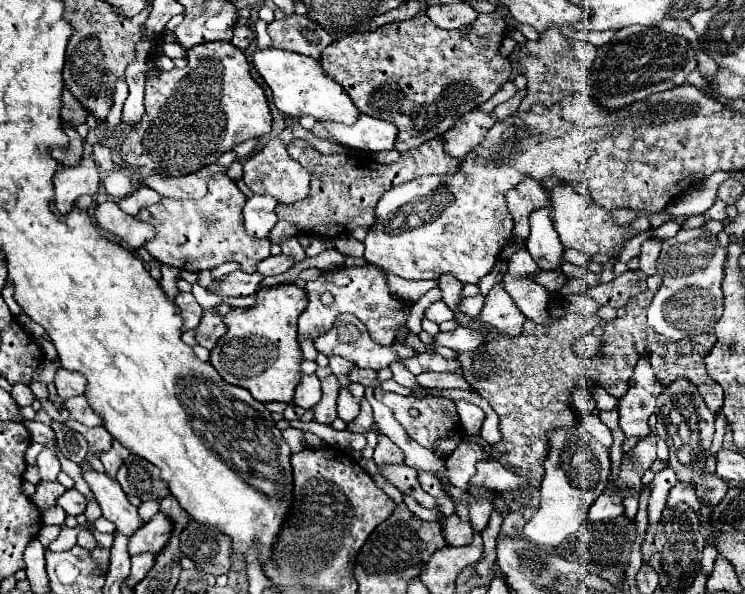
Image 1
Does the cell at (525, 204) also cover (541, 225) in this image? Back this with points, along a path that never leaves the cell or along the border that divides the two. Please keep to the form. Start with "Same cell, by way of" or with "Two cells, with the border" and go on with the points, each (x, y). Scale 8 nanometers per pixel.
Two cells, with the border (526, 240), (529, 237), (529, 230), (531, 230), (529, 222), (530, 215), (534, 213), (534, 211), (545, 209), (547, 206), (550, 205)

